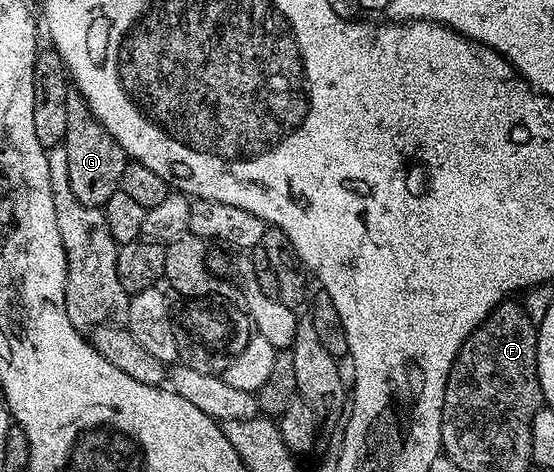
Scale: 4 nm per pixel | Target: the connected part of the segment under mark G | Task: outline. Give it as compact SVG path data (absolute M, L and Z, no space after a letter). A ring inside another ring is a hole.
M74 90L68 91L67 94L65 138L61 146L65 150L65 158L69 158L69 186L77 198L77 202L81 202L85 206L103 208L109 202L109 198L113 198L113 194L120 191L129 157L122 146L101 126L101 122L89 110L89 106L83 101L82 96Z

